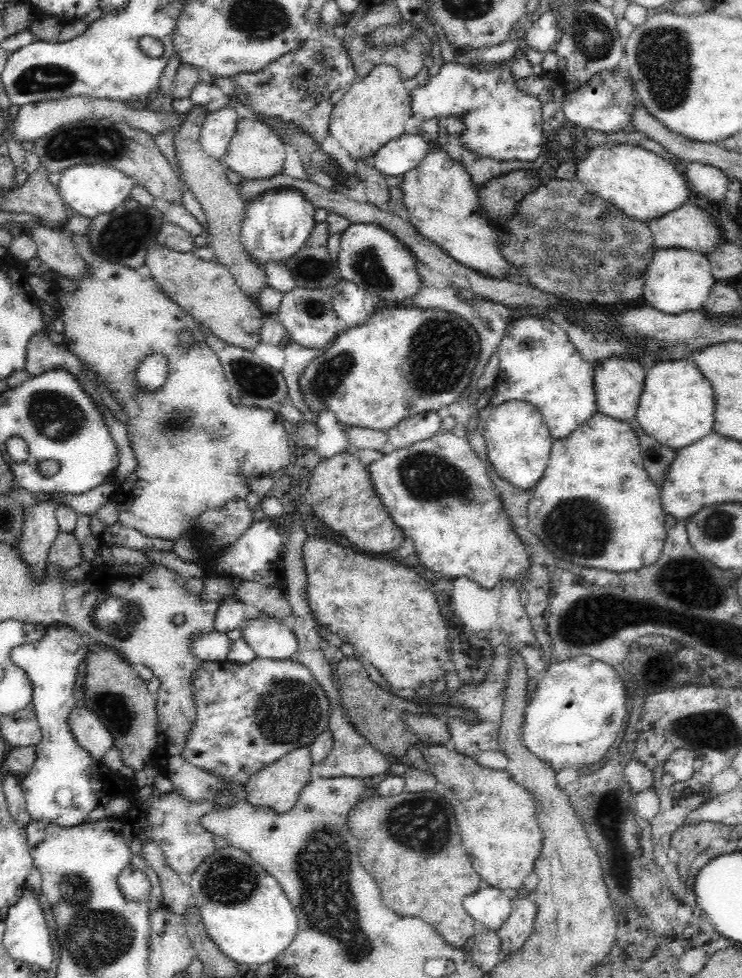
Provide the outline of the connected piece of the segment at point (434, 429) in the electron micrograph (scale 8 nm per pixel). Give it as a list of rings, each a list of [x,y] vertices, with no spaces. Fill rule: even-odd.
[[[425,412],[401,420],[387,432],[388,442],[396,450],[433,437],[440,430],[440,419],[436,412]]]

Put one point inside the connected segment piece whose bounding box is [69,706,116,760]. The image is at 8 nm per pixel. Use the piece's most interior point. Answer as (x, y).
(91, 734)

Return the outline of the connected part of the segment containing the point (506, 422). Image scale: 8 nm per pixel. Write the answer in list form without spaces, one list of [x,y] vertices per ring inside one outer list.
[[[511,400],[493,407],[484,421],[487,460],[496,475],[514,487],[533,490],[548,468],[555,441],[540,412],[530,403]]]

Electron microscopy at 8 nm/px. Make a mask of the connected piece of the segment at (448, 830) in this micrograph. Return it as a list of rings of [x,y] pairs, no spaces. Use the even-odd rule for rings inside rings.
[[[405,790],[396,796],[384,796],[374,792],[352,807],[352,810],[348,812],[347,825],[360,842],[358,846],[360,862],[364,864],[364,868],[368,868],[368,872],[378,882],[384,904],[392,908],[394,912],[400,912],[400,916],[418,916],[426,920],[448,945],[463,948],[468,938],[474,936],[475,923],[463,907],[463,900],[485,883],[470,866],[470,860],[462,848],[460,834],[456,828],[454,808],[450,806],[444,795],[433,790],[420,792]]]

